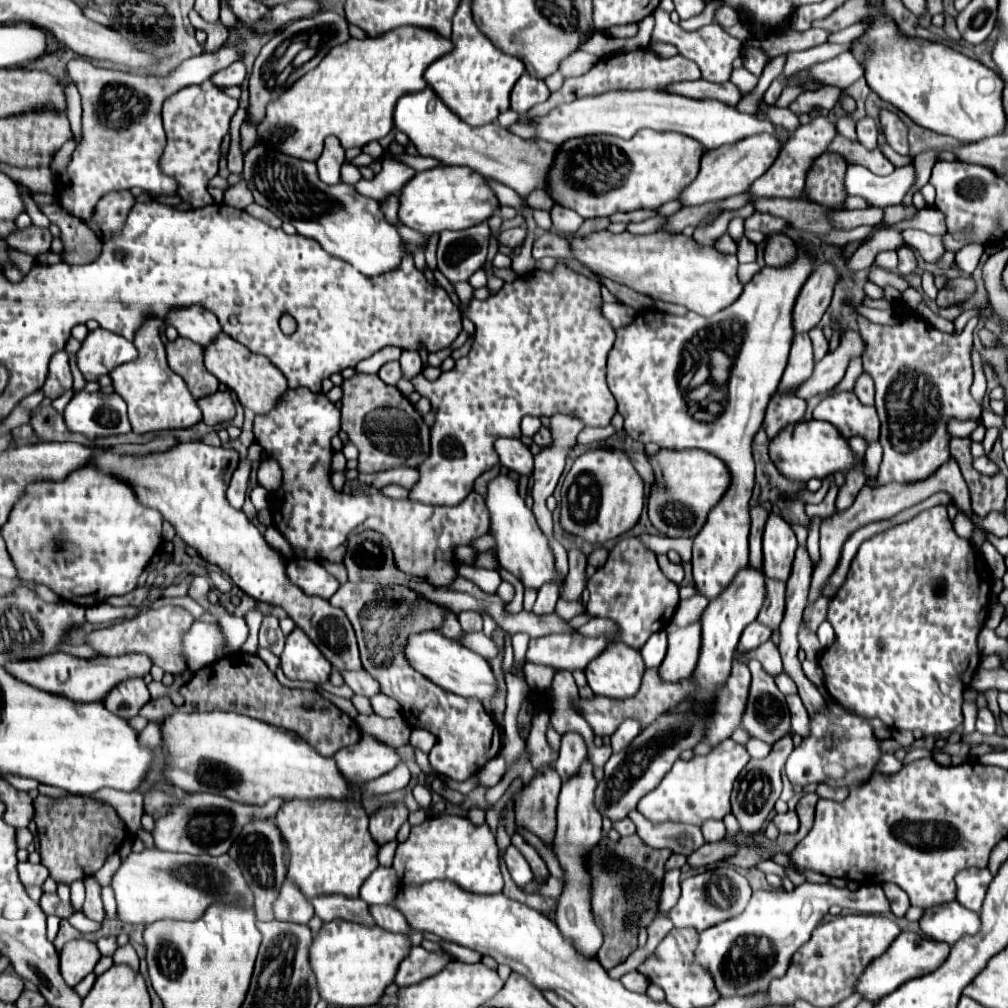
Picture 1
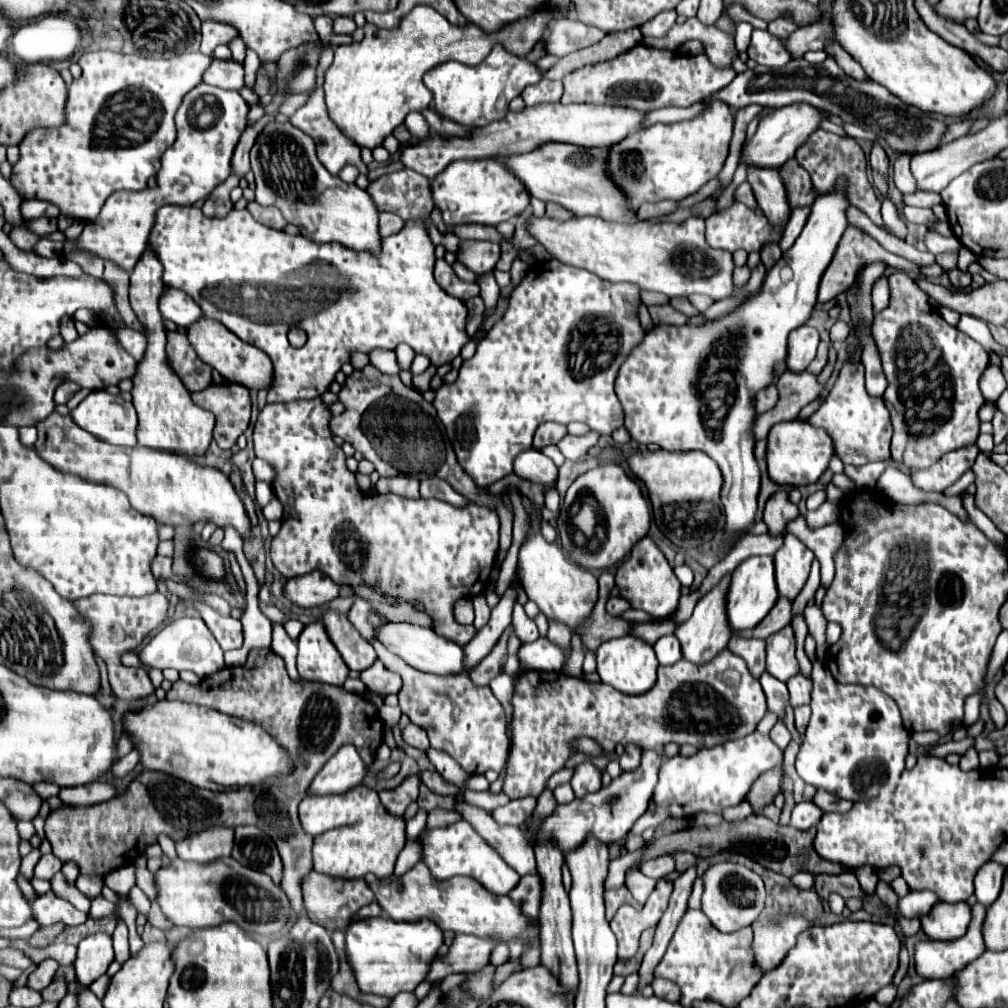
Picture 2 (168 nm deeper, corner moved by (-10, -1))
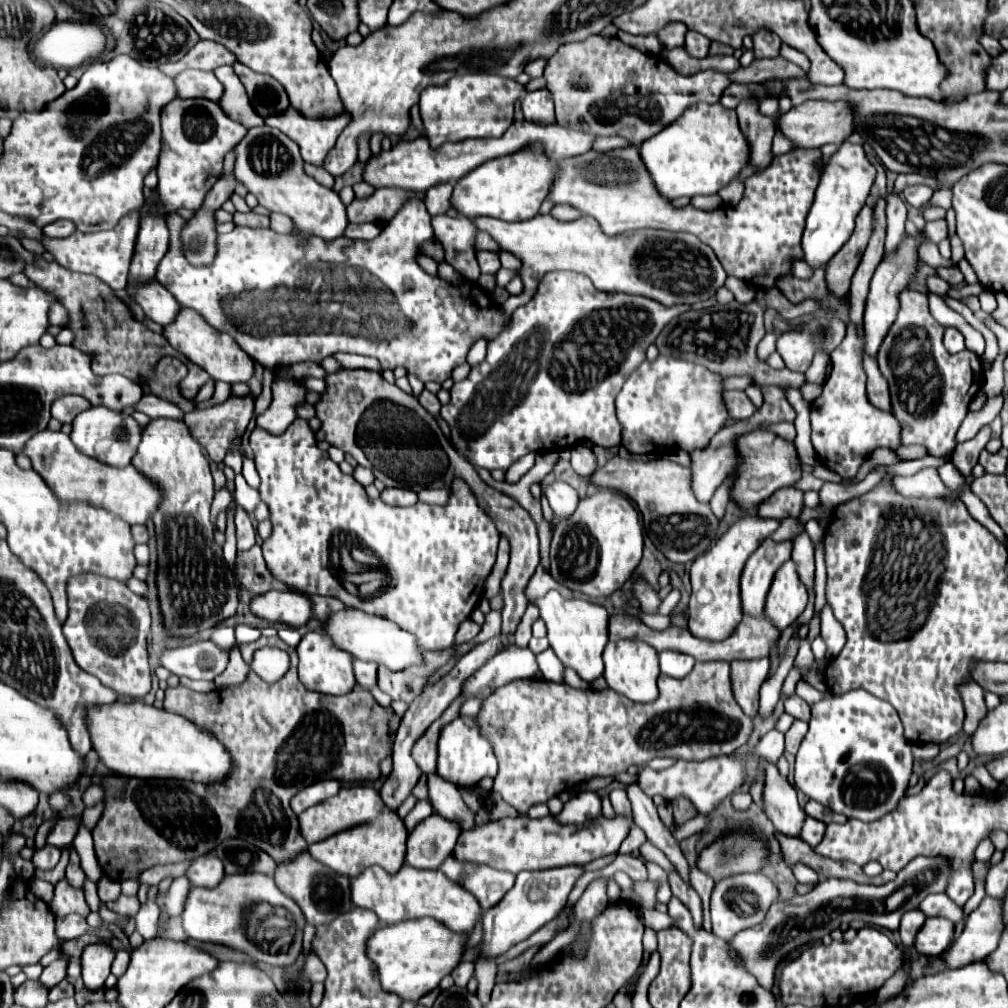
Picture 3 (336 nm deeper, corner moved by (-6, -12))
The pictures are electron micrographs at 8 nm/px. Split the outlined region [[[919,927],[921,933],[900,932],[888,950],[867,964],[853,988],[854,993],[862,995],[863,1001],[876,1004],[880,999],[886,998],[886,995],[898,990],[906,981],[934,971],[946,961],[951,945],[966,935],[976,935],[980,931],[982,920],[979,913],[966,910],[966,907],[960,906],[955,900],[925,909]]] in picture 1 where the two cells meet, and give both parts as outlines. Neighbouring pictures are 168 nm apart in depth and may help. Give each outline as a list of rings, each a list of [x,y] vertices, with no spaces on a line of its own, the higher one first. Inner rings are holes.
[[[955,900],[925,909],[919,927],[921,933],[934,942],[951,946],[966,935],[976,935],[982,927],[982,920],[979,913],[966,910],[966,907],[960,906]]]
[[[900,932],[888,950],[867,964],[858,982],[854,984],[853,992],[862,995],[863,1001],[876,1004],[880,999],[886,998],[886,995],[898,990],[898,987],[906,981],[927,975],[938,968],[943,961],[946,961],[950,948],[950,944],[934,942],[932,938],[922,933]]]

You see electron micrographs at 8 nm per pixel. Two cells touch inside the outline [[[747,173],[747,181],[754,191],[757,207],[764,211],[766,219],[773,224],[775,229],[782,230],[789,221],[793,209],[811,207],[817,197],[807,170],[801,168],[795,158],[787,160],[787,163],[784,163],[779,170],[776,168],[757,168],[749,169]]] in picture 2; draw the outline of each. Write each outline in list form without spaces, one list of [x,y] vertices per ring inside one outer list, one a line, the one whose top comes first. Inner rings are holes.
[[[791,158],[778,171],[785,186],[791,210],[799,207],[811,207],[817,193],[813,189],[813,183],[809,179],[807,170],[801,168],[795,158]]]
[[[757,168],[747,171],[749,182],[757,202],[775,229],[782,230],[791,216],[785,186],[776,168]]]

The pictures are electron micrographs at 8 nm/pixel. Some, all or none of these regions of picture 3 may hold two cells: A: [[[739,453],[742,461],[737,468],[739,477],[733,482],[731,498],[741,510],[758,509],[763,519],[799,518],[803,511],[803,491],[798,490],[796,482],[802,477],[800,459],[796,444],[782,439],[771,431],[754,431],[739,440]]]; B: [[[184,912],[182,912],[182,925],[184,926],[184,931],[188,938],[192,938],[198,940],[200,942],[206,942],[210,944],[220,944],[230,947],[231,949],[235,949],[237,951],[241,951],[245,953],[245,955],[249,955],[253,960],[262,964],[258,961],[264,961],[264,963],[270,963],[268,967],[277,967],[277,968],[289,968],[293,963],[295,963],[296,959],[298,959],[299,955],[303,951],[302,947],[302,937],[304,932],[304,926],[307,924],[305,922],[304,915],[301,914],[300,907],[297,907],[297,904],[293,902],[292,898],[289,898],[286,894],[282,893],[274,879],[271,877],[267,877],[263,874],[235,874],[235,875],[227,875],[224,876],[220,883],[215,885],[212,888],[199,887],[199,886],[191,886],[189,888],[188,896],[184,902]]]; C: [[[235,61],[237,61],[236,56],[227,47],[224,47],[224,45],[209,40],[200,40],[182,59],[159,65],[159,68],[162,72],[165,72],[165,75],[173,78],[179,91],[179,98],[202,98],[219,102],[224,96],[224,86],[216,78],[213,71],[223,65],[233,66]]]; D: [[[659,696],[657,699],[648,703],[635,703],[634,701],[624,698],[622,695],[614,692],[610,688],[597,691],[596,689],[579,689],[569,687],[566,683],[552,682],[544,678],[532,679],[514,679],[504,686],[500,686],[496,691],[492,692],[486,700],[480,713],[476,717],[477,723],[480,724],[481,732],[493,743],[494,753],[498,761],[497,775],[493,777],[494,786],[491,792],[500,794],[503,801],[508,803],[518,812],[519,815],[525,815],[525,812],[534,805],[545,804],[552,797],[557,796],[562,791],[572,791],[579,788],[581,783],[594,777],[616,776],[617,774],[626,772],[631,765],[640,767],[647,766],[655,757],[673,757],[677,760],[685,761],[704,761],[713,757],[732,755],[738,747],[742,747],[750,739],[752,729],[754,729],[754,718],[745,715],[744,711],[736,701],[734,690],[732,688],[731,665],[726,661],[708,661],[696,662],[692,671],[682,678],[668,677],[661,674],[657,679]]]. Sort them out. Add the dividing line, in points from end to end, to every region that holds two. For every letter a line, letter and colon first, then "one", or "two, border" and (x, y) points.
A: two, border (793, 487), (783, 486), (779, 488), (757, 508)
B: one
C: two, border (212, 72), (198, 68), (188, 68), (182, 70), (173, 78)
D: one

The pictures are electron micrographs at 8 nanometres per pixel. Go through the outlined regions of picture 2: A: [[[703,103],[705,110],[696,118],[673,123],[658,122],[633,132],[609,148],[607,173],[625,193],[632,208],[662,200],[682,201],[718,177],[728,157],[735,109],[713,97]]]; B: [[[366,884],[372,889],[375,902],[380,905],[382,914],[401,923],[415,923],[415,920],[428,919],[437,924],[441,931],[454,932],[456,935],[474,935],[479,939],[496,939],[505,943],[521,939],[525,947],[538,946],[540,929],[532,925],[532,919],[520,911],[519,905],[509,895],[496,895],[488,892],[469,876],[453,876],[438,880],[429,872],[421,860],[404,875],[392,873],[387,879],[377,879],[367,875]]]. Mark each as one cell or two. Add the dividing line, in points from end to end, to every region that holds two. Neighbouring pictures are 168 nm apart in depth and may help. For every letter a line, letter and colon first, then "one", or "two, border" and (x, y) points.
A: one
B: one

